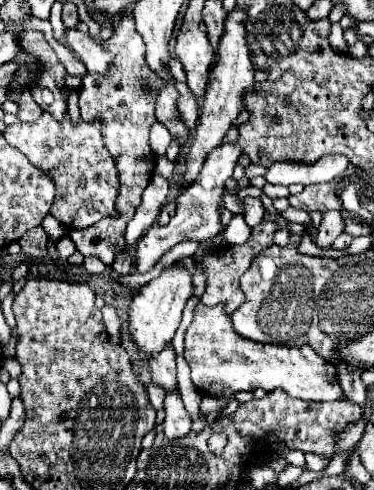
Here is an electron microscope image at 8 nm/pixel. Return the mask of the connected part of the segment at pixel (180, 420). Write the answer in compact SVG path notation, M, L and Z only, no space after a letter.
M172 392L164 398L164 412L166 412L164 436L170 438L170 440L184 438L192 428L192 420L190 420L190 416L188 416L184 404L182 404L180 394Z

